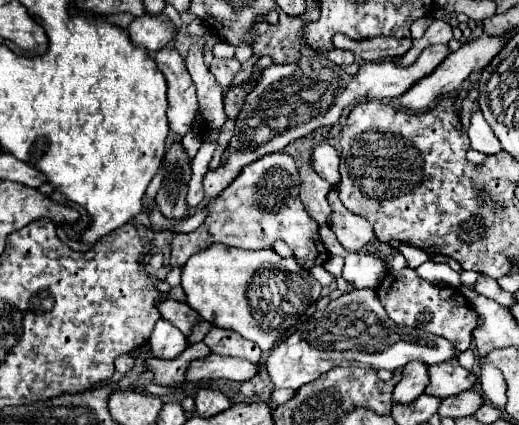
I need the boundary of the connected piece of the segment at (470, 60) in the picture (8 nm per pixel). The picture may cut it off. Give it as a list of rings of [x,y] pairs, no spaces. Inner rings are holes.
[[[483,34],[483,36],[481,36],[479,40],[475,40],[475,42],[463,44],[457,52],[451,52],[451,54],[437,66],[437,70],[435,70],[433,74],[427,74],[427,76],[421,78],[419,82],[415,82],[407,92],[403,92],[403,94],[397,98],[397,102],[399,102],[401,106],[409,108],[409,110],[415,110],[415,112],[429,108],[429,106],[435,104],[441,96],[455,92],[455,90],[461,86],[461,82],[471,74],[471,70],[475,70],[475,68],[485,68],[485,66],[491,62],[491,58],[493,58],[501,48],[503,48],[503,38],[493,38],[493,36],[487,36],[487,34]]]

